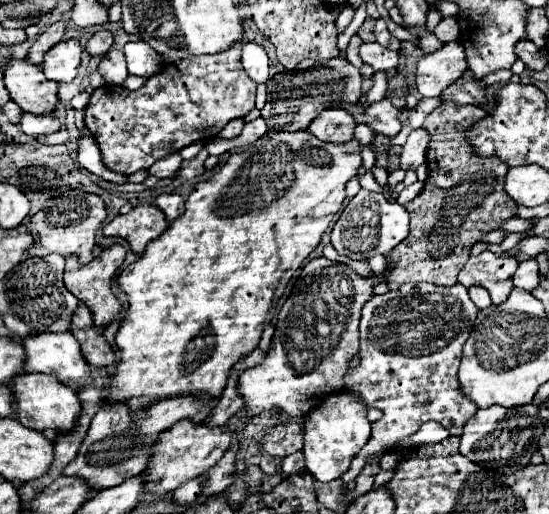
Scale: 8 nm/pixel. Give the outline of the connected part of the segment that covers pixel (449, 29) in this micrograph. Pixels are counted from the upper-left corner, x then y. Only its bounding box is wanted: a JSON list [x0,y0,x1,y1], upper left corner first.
[434,17,460,43]

